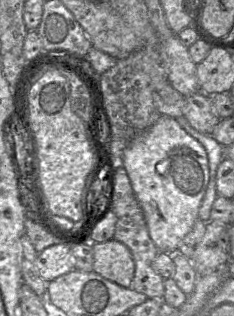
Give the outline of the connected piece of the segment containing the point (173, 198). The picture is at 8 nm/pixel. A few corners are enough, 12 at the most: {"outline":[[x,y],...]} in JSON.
{"outline":[[161,115],[121,157],[149,235],[179,253],[205,148]]}

